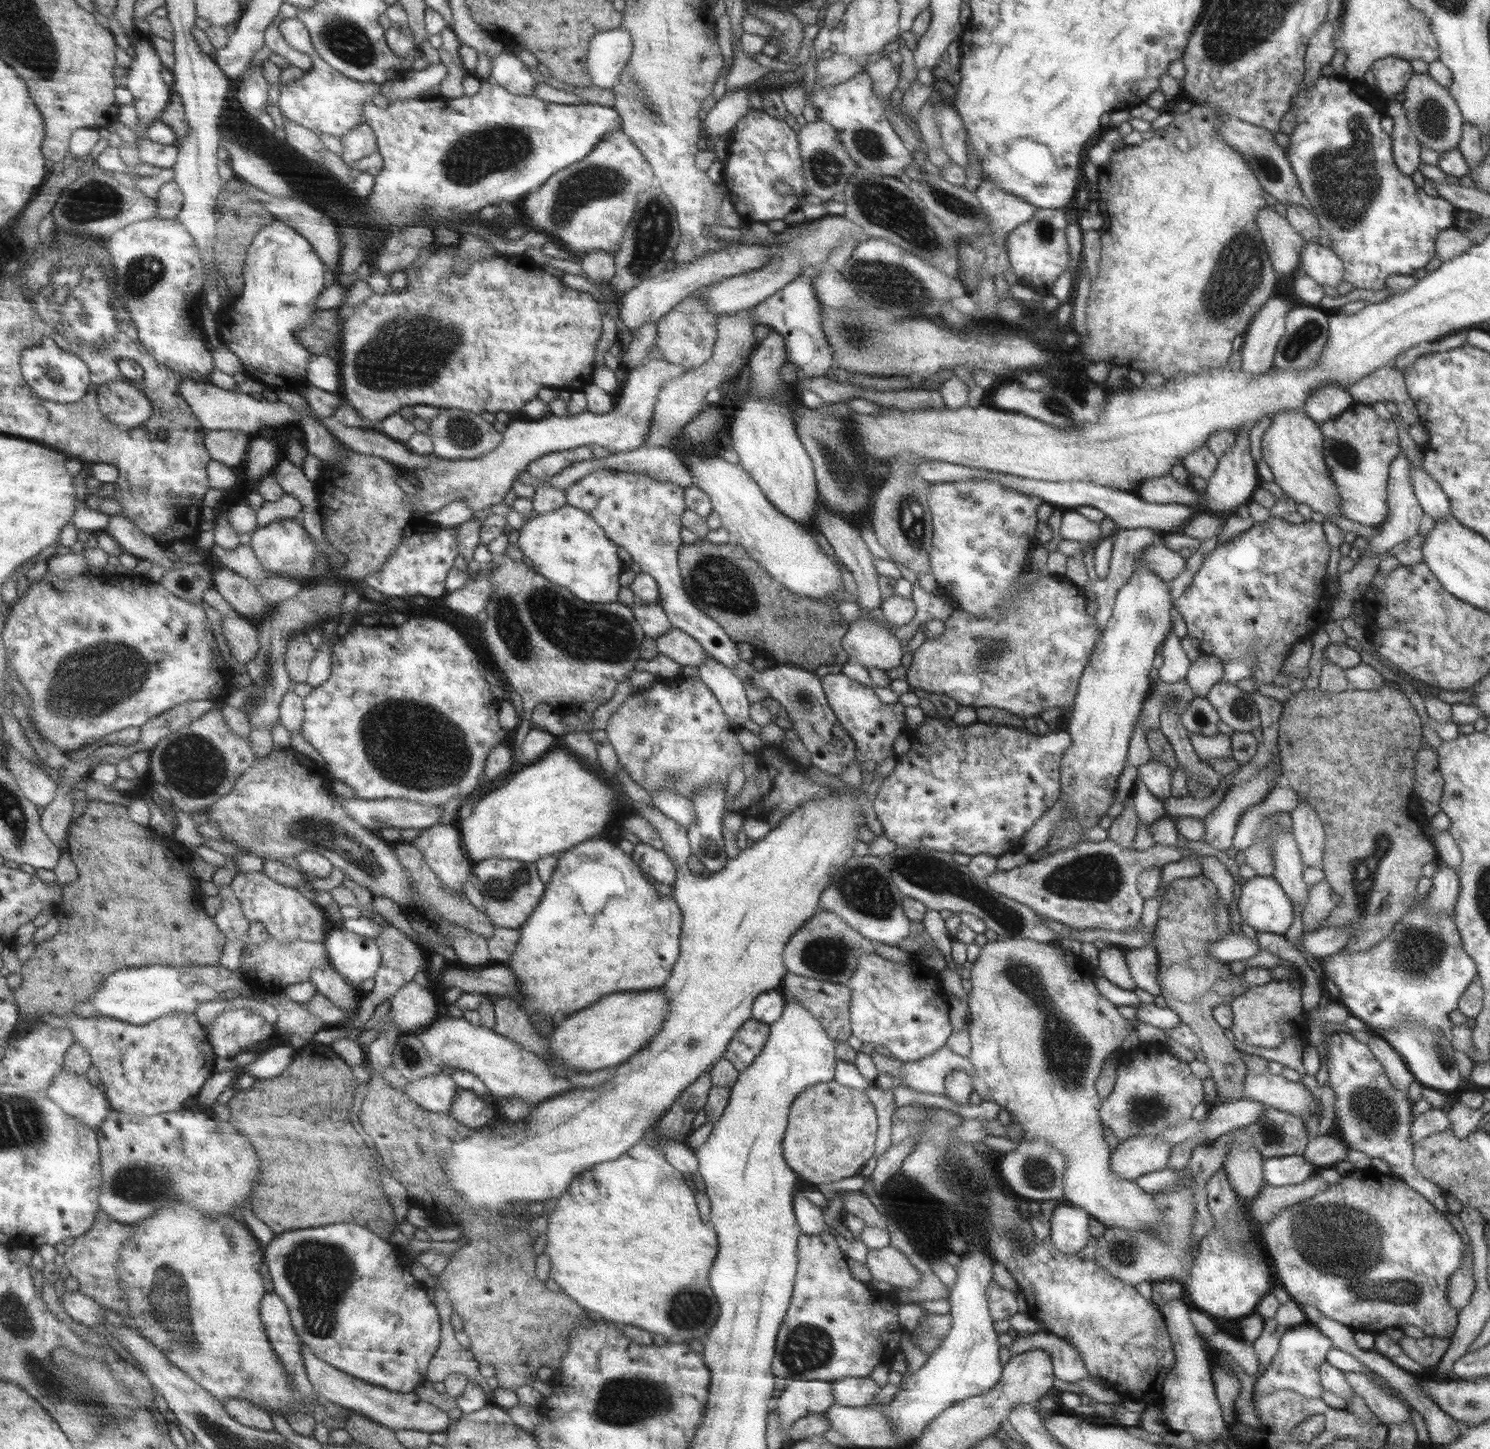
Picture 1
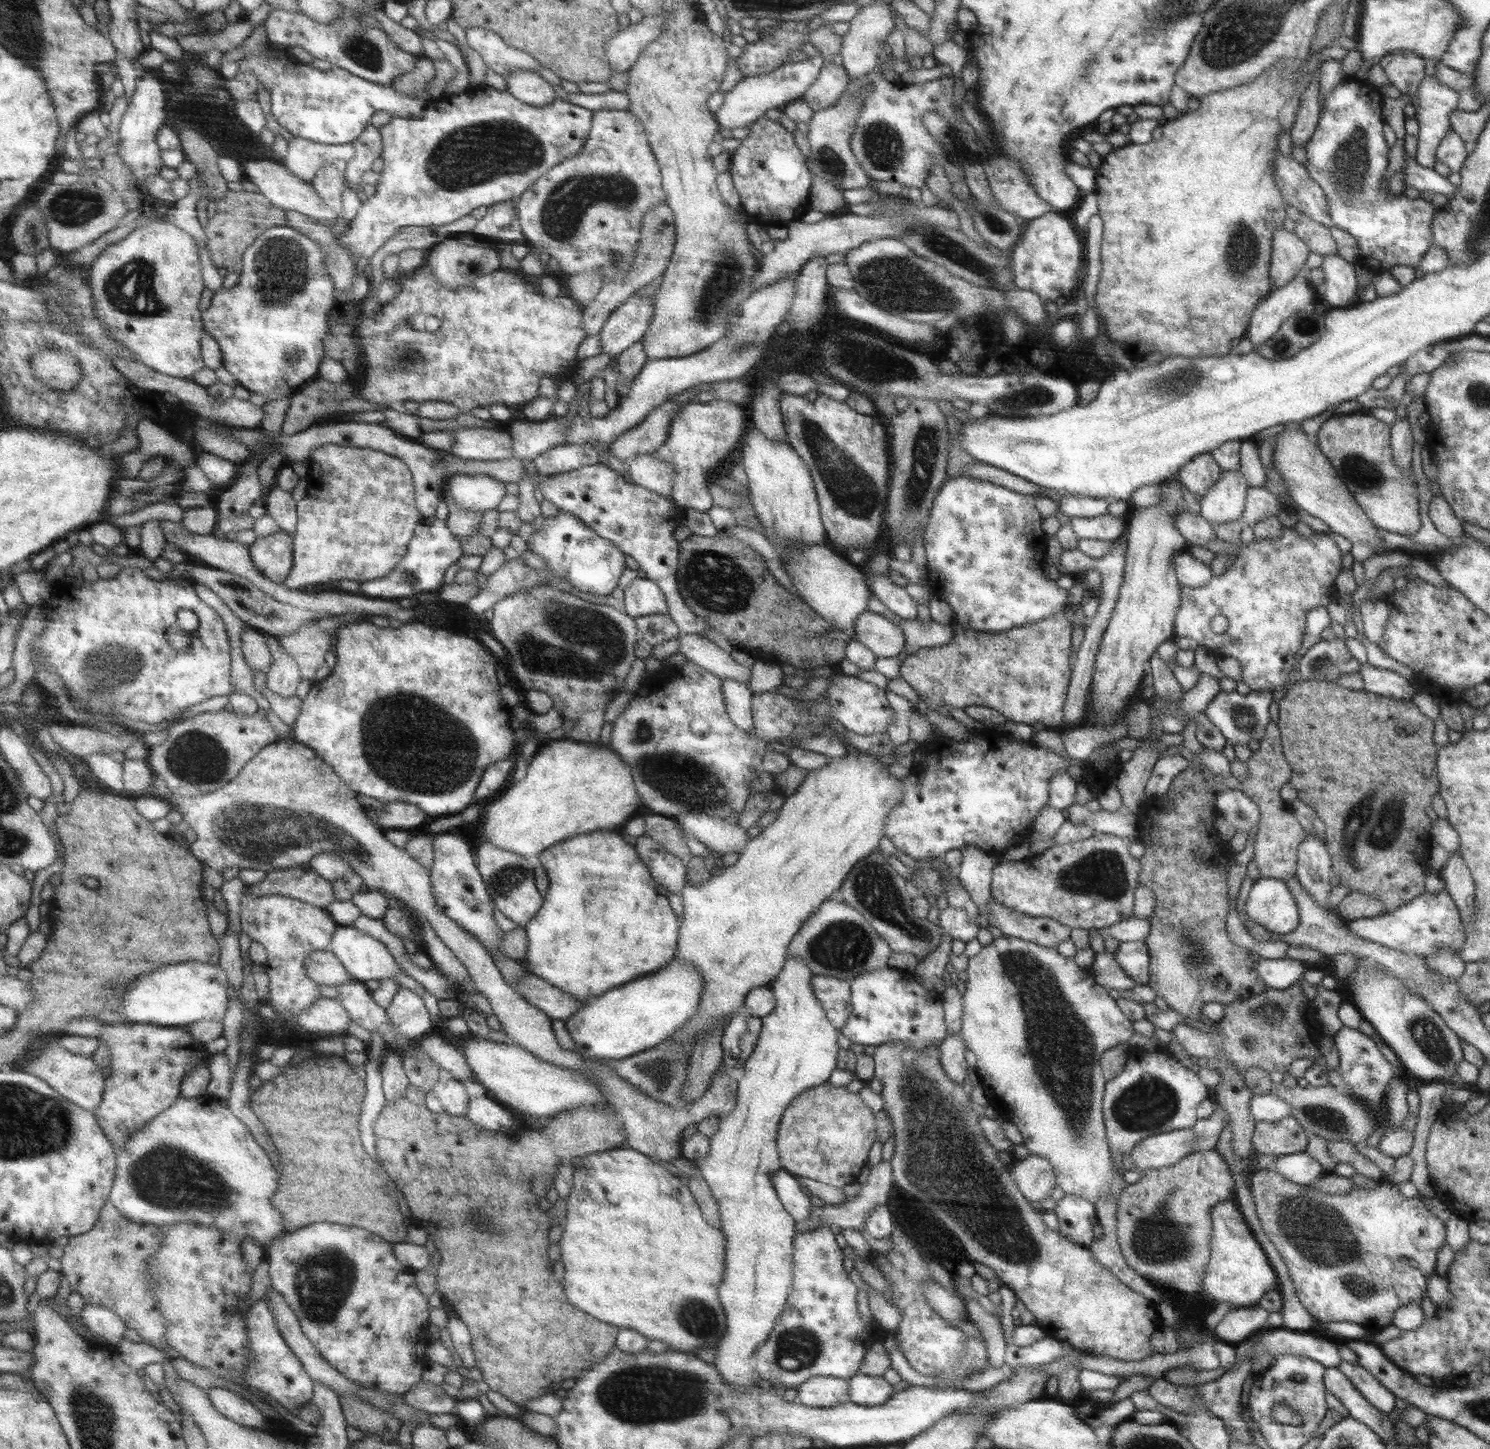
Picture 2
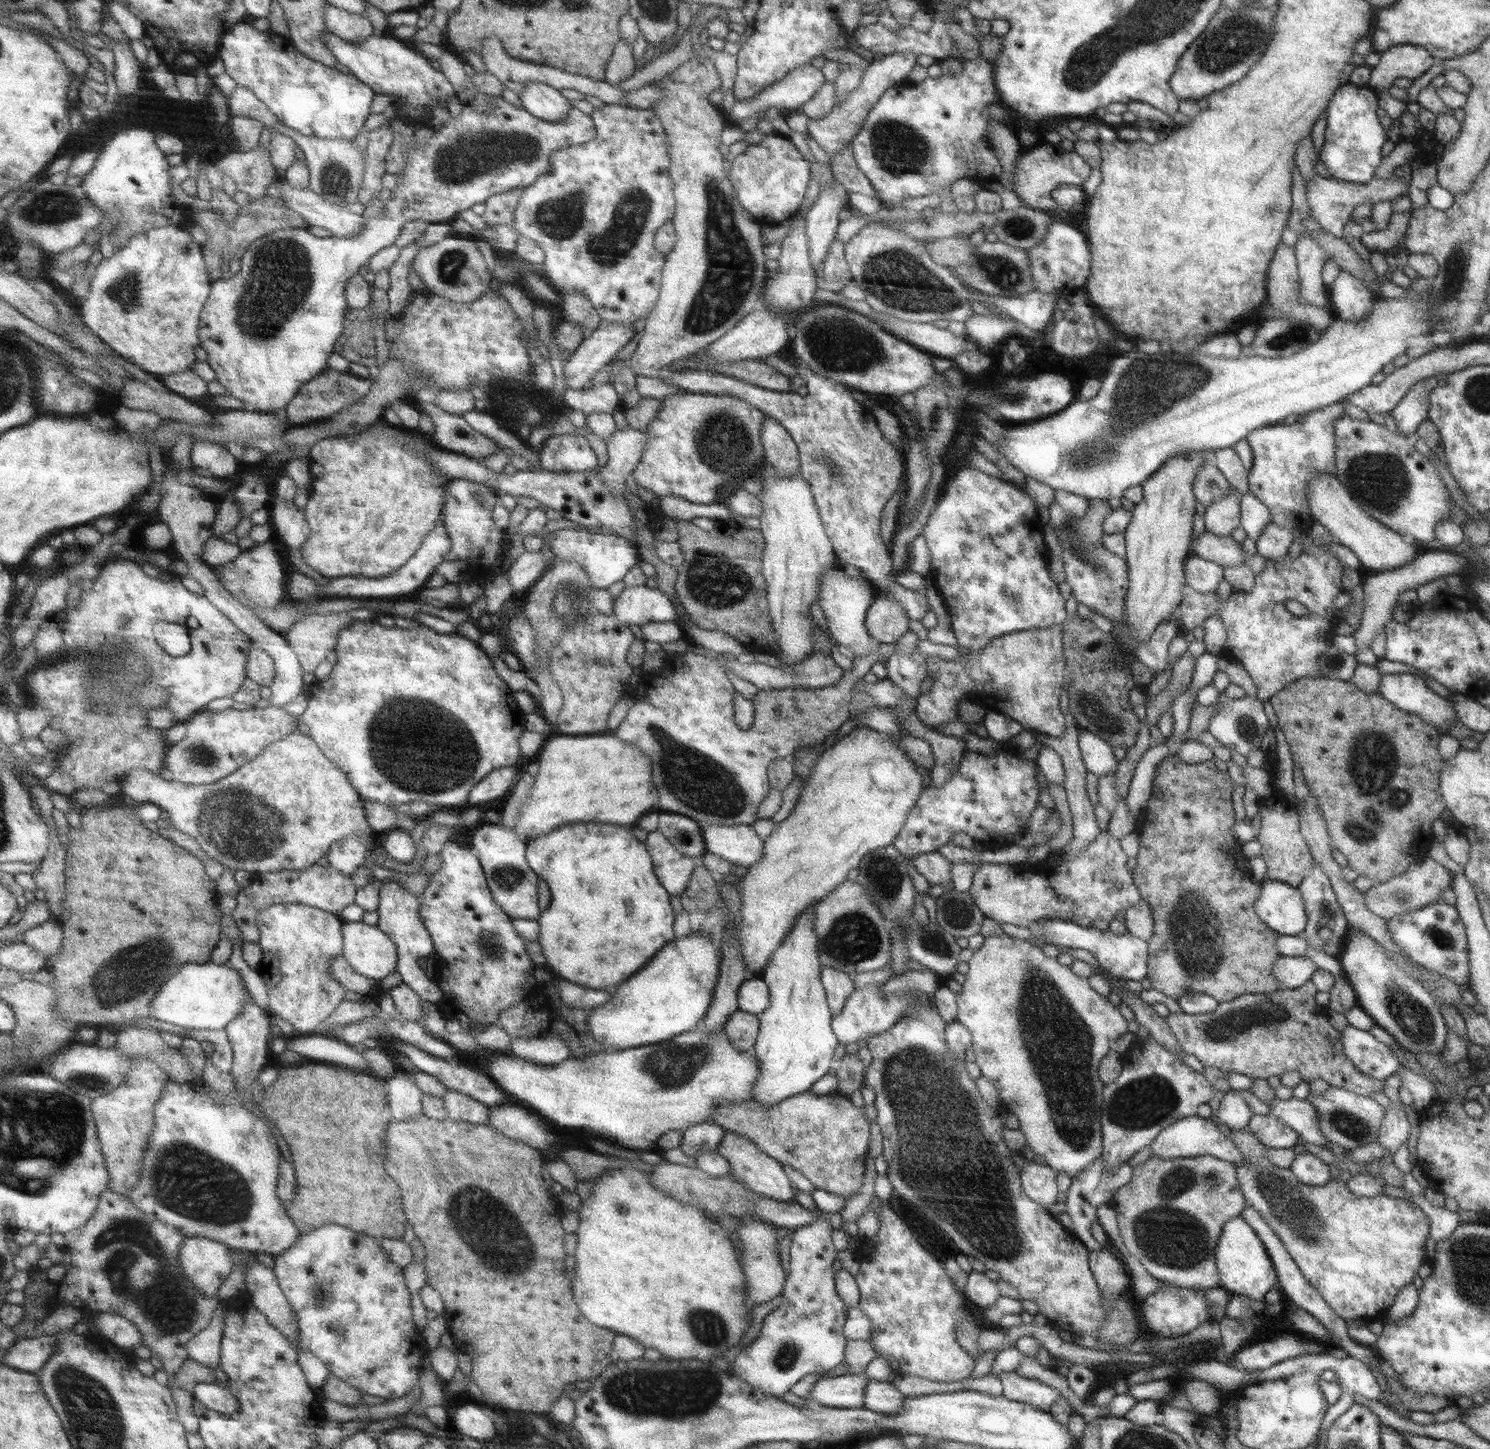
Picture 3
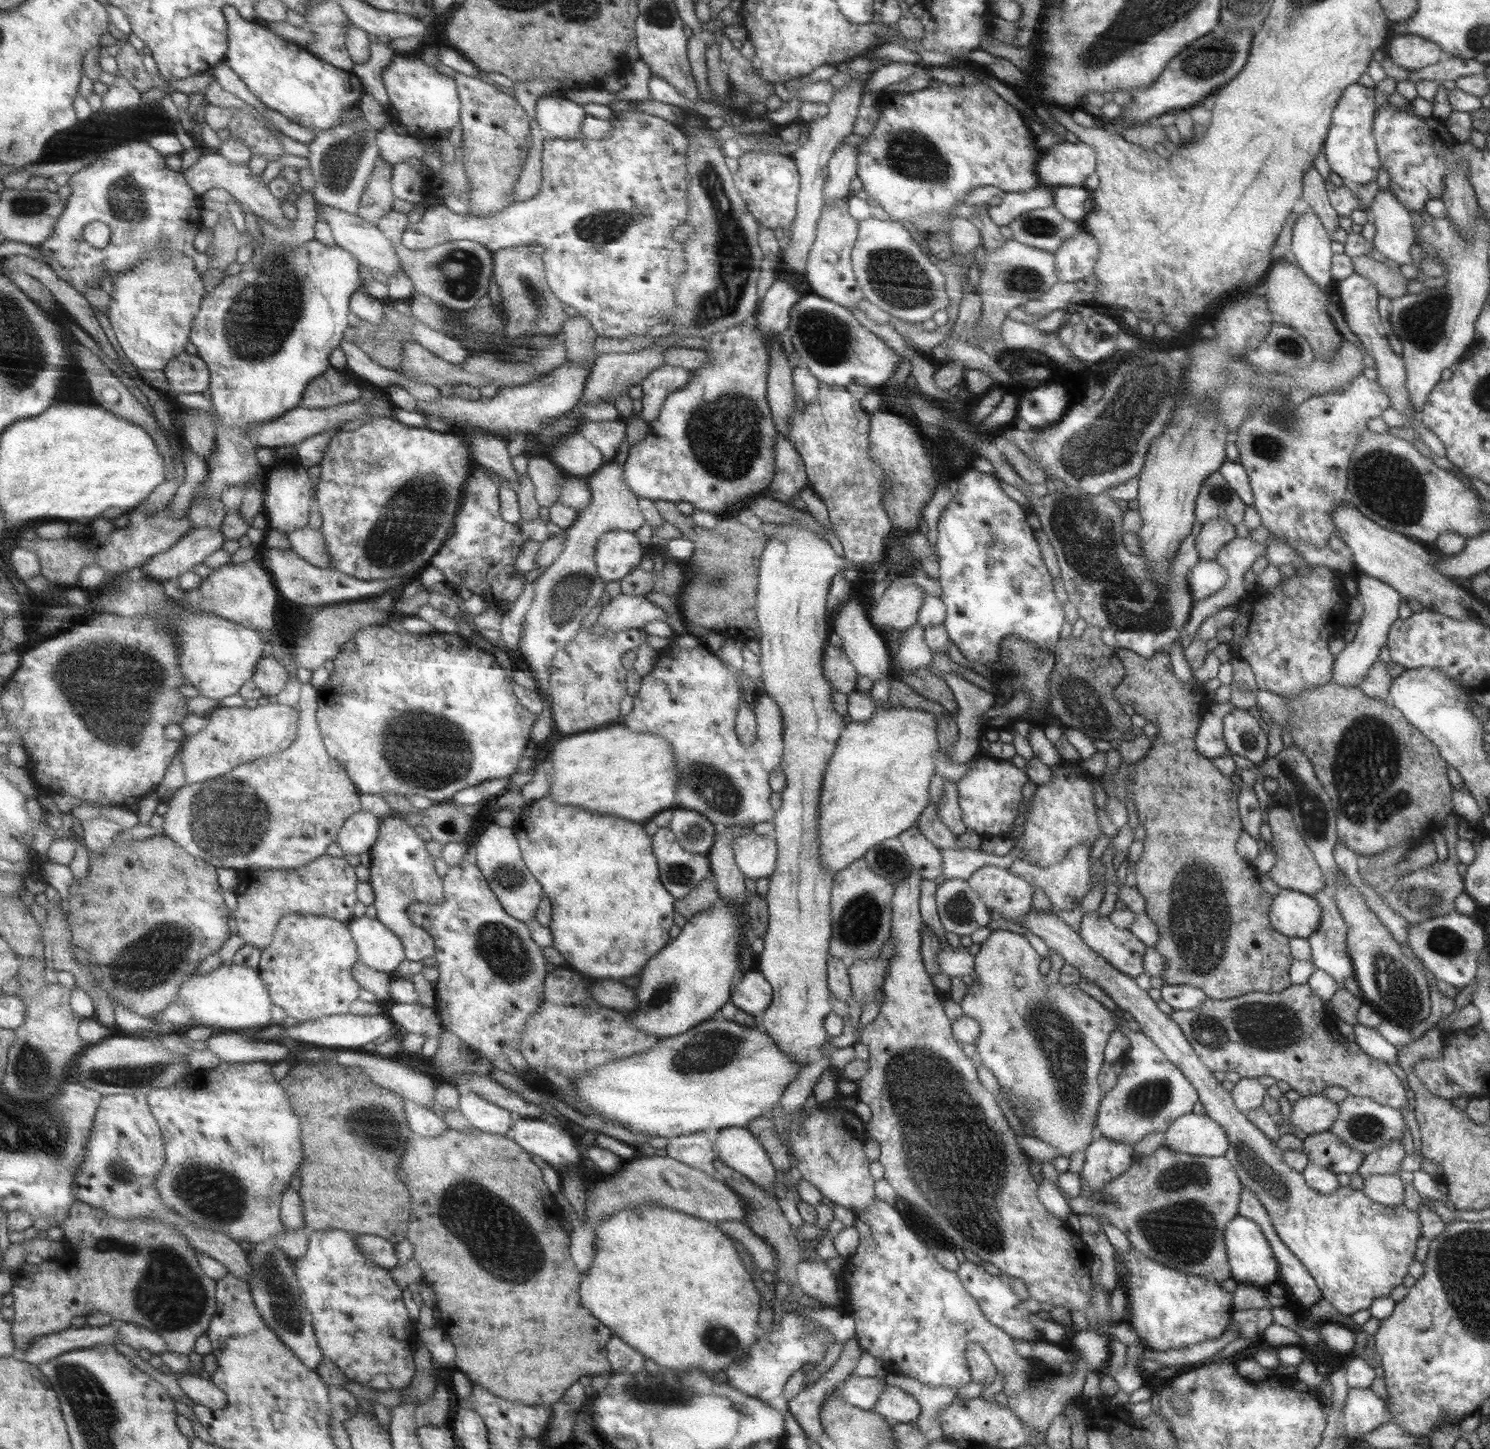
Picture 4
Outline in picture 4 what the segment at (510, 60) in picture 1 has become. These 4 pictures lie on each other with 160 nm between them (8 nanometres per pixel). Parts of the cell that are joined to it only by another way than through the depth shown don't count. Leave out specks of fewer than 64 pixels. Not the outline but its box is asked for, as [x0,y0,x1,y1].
[536,93,587,141]

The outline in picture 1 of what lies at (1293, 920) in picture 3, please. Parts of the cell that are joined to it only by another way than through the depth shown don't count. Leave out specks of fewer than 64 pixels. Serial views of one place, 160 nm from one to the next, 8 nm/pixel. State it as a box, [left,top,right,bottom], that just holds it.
[1238,875,1294,935]

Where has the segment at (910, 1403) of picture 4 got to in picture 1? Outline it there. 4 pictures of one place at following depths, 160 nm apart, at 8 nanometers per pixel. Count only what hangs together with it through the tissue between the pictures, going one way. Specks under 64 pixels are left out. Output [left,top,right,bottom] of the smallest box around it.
[830,1377,880,1407]

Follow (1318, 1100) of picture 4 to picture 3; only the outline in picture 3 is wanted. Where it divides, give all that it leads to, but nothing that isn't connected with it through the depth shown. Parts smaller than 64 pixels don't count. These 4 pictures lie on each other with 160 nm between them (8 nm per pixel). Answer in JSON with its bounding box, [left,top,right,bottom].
[1268,1097,1330,1148]

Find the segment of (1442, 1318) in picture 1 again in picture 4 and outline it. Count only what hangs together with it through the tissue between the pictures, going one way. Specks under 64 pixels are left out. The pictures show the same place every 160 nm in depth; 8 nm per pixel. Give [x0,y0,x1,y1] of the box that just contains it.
[1022,906,1422,1316]

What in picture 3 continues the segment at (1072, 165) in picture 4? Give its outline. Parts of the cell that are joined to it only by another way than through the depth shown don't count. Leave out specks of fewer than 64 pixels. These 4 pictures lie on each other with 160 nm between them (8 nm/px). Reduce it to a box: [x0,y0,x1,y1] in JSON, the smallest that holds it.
[1012,144,1091,213]

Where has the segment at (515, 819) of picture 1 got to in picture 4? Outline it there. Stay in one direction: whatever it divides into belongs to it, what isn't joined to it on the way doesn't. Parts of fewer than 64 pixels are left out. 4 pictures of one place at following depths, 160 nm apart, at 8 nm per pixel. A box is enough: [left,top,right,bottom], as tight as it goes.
[550,721,679,823]

